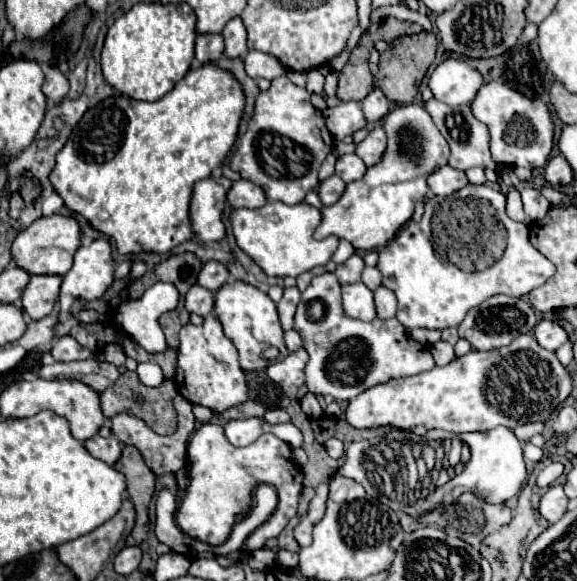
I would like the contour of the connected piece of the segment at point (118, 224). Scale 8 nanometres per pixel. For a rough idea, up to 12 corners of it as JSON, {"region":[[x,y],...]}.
{"region":[[213,63],[115,95],[49,179],[119,253],[193,237],[243,85]]}

